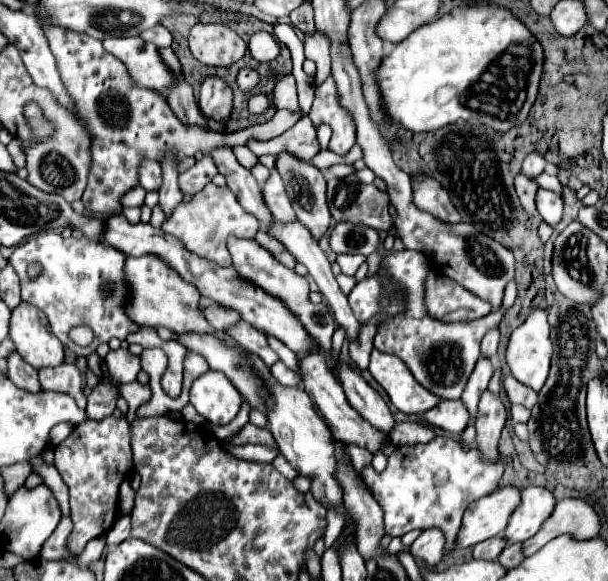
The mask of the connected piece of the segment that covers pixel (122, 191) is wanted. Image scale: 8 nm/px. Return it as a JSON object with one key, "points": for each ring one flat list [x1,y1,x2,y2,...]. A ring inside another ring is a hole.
{"points":[[50,27,44,33,56,57,62,83,74,101,76,115,80,121,84,121,86,131,92,135,90,175,82,203,86,211,98,215,122,215,122,197,138,185,138,167,142,159,162,161,166,151,176,151,174,161,180,165,186,157,194,157,198,151,210,153,222,145,244,145,250,137,272,139,294,127,298,119,306,117,304,111,276,111,268,123,252,125,230,135,216,133,212,129,202,131,202,127,186,127,186,123,178,123,178,117,174,111,170,111,164,95,158,95,158,91,134,87,134,81,130,81,126,75,126,65,120,59,114,59,114,55,102,47,102,41,62,27]]}

